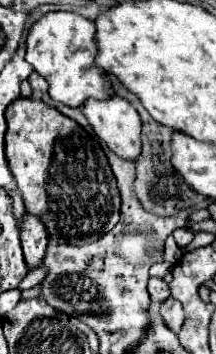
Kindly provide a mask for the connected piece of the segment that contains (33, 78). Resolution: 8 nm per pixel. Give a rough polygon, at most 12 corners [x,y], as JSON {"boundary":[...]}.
{"boundary":[[37,72],[29,76],[33,100],[41,100],[49,84]]}

